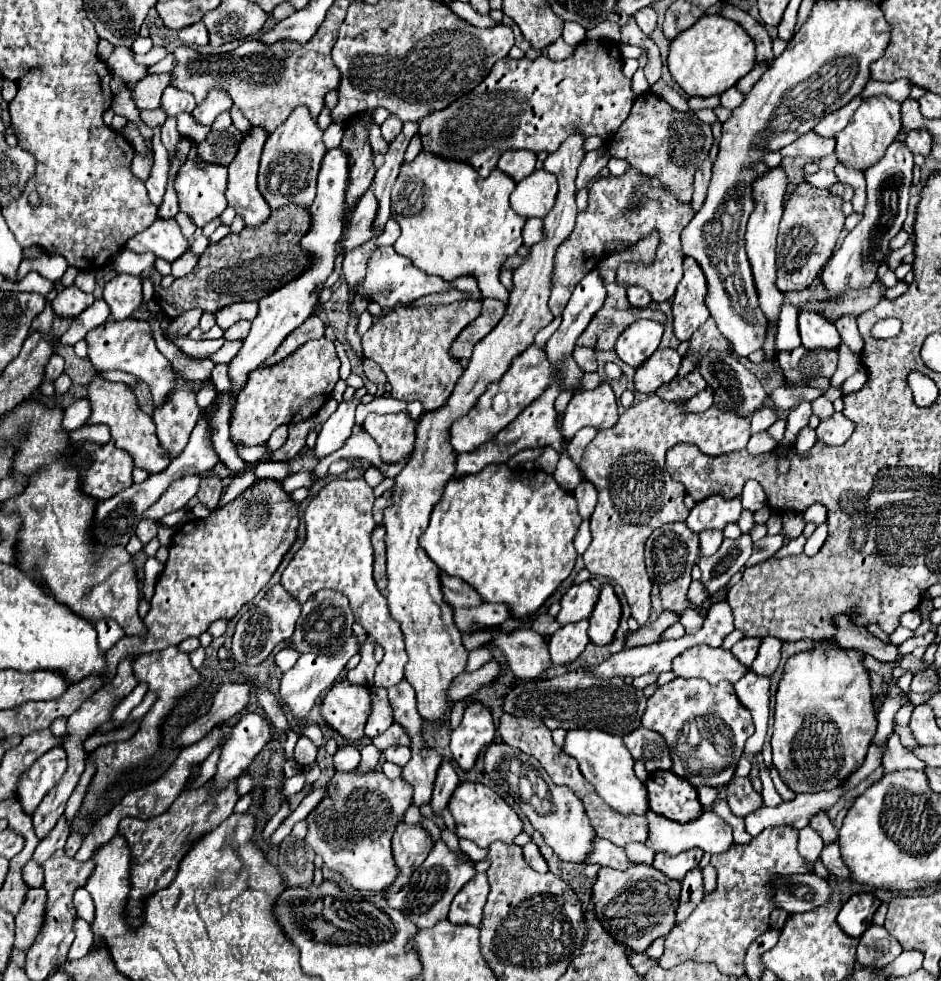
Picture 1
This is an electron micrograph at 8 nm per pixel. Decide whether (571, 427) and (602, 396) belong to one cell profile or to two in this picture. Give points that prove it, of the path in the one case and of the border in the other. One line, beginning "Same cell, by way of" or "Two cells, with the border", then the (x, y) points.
Same cell, by way of (590, 415)

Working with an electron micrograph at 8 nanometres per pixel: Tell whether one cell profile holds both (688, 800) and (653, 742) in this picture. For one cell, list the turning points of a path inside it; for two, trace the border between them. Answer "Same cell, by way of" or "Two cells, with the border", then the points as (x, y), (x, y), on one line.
Two cells, with the border (650, 773), (657, 772), (658, 770), (671, 770)

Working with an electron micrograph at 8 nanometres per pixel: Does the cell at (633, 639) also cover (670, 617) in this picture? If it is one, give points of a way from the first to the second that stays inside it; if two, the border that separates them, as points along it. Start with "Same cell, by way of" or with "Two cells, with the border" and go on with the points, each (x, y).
Same cell, by way of (653, 634)

